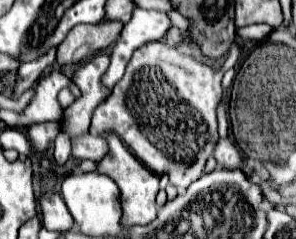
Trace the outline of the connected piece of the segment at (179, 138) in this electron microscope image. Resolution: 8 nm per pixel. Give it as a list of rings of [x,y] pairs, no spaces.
[[[153,41],[141,45],[123,75],[123,79],[113,87],[113,93],[107,101],[103,101],[93,115],[89,131],[93,135],[105,135],[105,133],[117,133],[121,141],[131,149],[131,153],[143,161],[153,173],[161,175],[167,173],[171,185],[177,189],[187,189],[195,179],[201,177],[205,161],[211,157],[215,145],[217,145],[217,107],[221,101],[221,87],[219,81],[223,77],[223,71],[215,71],[199,61],[195,61],[189,55],[179,53],[175,47]]]

